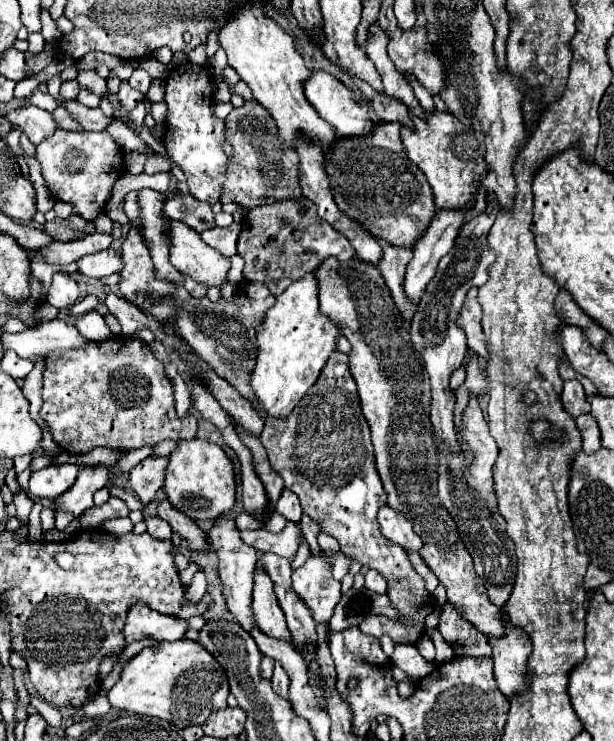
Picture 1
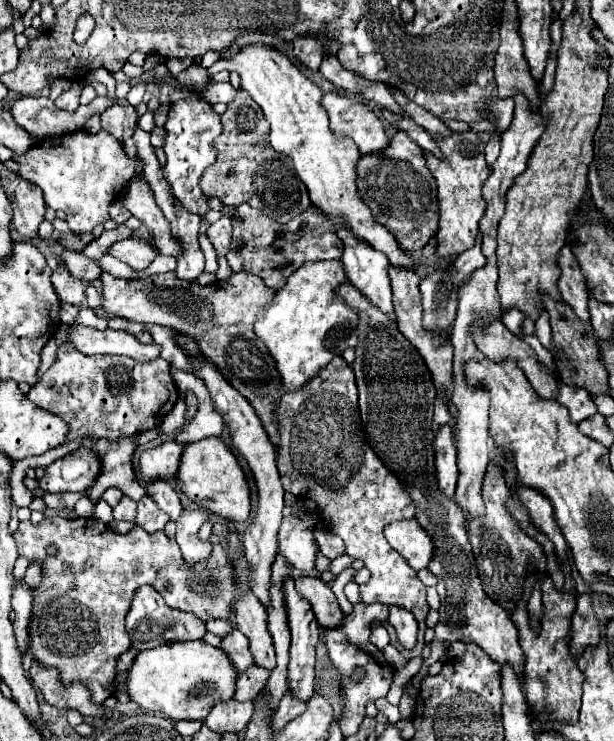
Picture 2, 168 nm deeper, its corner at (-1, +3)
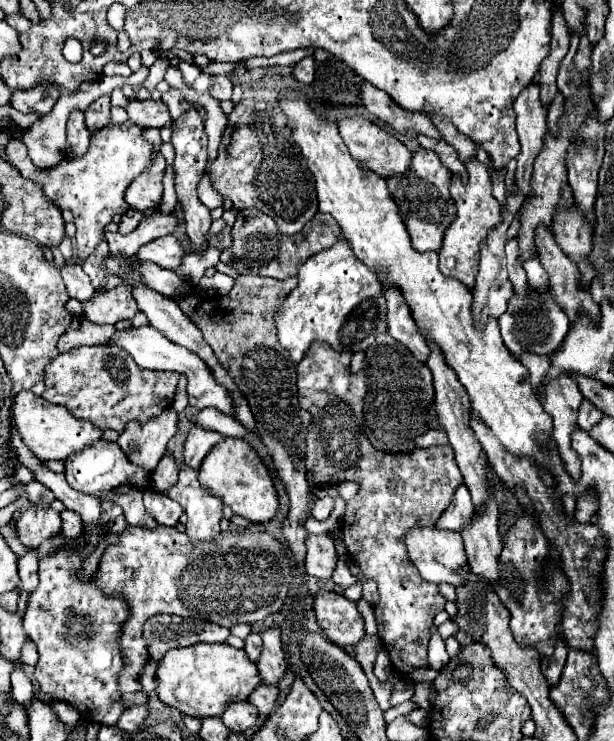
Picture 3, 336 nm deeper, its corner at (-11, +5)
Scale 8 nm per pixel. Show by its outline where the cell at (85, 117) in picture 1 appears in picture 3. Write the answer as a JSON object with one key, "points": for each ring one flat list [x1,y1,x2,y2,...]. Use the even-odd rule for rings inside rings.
{"points":[[148,98,146,102,132,100,128,104,126,112,128,112,128,116,134,124,140,124,140,126,146,126,146,128,162,128,172,120,166,104,162,100,156,102,152,98]]}

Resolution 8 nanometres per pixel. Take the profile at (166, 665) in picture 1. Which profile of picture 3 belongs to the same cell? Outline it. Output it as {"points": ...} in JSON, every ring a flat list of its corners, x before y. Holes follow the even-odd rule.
{"points":[[196,644,170,650,158,666,158,698,182,714,208,718,222,716,230,702,244,702,262,684,262,676,244,650,228,644]]}

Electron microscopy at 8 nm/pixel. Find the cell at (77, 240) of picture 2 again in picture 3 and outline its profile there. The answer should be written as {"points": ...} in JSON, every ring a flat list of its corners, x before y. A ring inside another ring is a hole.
{"points":[[102,242,98,248,96,248,96,254,92,254,92,256,88,256,86,260,84,260,84,272,90,276,90,280,92,280,92,286,94,286,94,290,98,290,100,286,102,286,102,282,104,282,104,278,106,278,106,268,104,268,104,256,108,254,108,244,106,242]]}

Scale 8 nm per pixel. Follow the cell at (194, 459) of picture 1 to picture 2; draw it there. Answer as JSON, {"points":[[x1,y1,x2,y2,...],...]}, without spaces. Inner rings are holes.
{"points":[[204,438,200,442,186,444,176,474,176,486,198,508,206,508,232,522,244,522,250,514,250,490,246,476,236,456,220,438]]}

